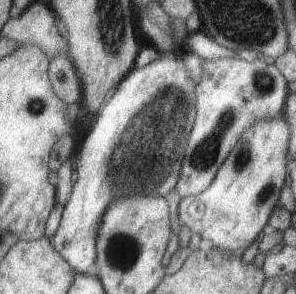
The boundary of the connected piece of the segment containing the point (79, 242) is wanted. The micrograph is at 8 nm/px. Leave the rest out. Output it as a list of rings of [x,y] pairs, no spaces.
[[[184,49],[159,52],[159,57],[142,68],[133,68],[117,85],[114,92],[106,100],[106,104],[98,112],[93,129],[79,149],[77,156],[77,181],[73,185],[69,201],[65,205],[60,225],[56,233],[49,237],[53,249],[70,262],[71,267],[78,273],[96,275],[95,261],[97,261],[97,233],[103,223],[103,215],[107,207],[119,199],[129,195],[143,193],[143,195],[165,195],[174,191],[179,179],[179,169],[183,162],[183,155],[189,141],[189,135],[196,119],[195,89],[197,84],[191,79],[187,65],[181,57]]]

